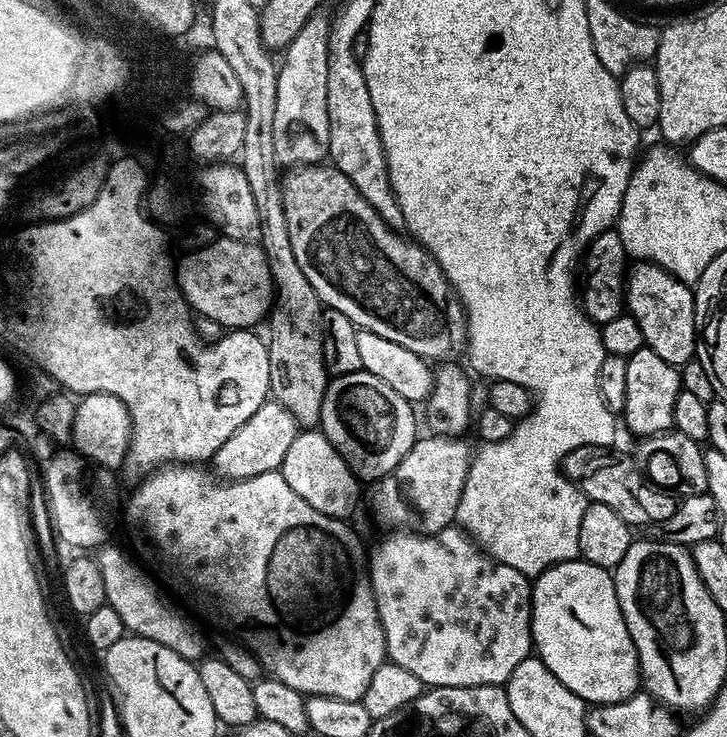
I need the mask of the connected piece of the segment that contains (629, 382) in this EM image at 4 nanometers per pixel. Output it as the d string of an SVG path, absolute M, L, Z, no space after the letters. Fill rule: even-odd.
M648 347L639 348L635 354L627 357L626 366L626 406L622 413L622 424L636 435L636 438L657 436L660 432L667 432L674 422L674 404L682 391L682 376L677 365L658 358Z

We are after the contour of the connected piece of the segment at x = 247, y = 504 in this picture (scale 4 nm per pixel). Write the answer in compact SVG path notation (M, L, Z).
M170 464L166 468L157 468L155 472L143 477L128 500L128 524L136 531L140 544L148 556L156 559L156 564L196 604L201 604L208 612L221 616L236 632L244 632L243 643L251 649L275 679L294 686L294 690L309 696L329 696L363 701L366 688L374 678L374 672L386 662L388 647L384 637L384 627L376 609L376 599L372 593L372 581L366 567L366 548L347 527L345 521L335 520L326 514L318 514L310 502L306 502L286 482L279 472L258 474L254 478L218 482L207 467L194 464Z

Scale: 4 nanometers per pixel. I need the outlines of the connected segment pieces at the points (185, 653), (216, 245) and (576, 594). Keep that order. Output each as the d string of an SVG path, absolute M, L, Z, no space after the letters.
M104 546L95 553L94 559L100 568L104 599L118 614L125 629L133 636L148 638L150 642L158 642L166 646L166 650L174 650L182 658L193 662L205 659L204 636L200 628L188 616L183 616L176 608L171 608L160 597L160 592L128 561L128 556L120 548Z
M217 238L211 244L197 247L184 261L178 264L178 283L193 313L205 320L212 320L224 330L252 330L260 319L269 315L274 304L274 279L268 253L259 243L231 238Z
M583 558L558 562L532 580L532 642L535 655L539 656L540 661L548 667L550 674L554 674L554 678L558 678L558 682L562 682L562 686L566 686L574 694L578 694L578 698L582 698L589 705L599 706L622 702L634 695L641 687L640 660L636 656L636 647L628 633L622 610L618 606L618 594L616 593L616 582L613 573L602 566L594 566L594 562Z

